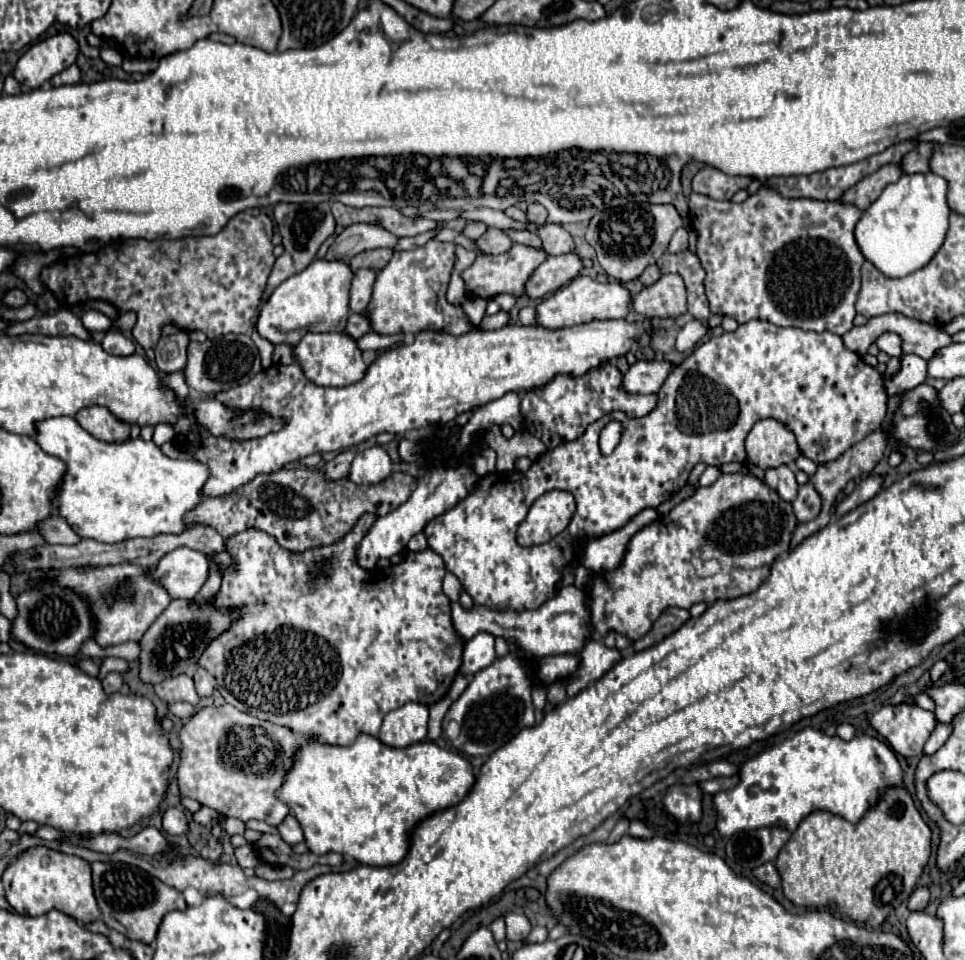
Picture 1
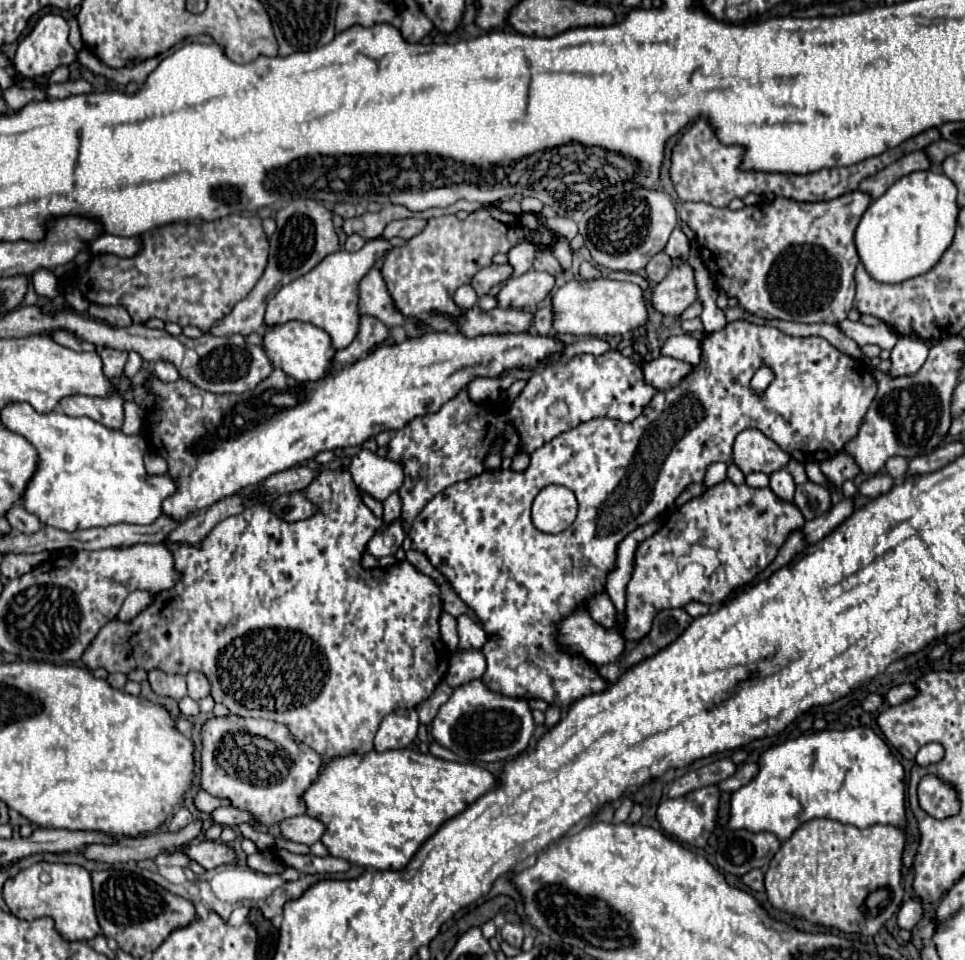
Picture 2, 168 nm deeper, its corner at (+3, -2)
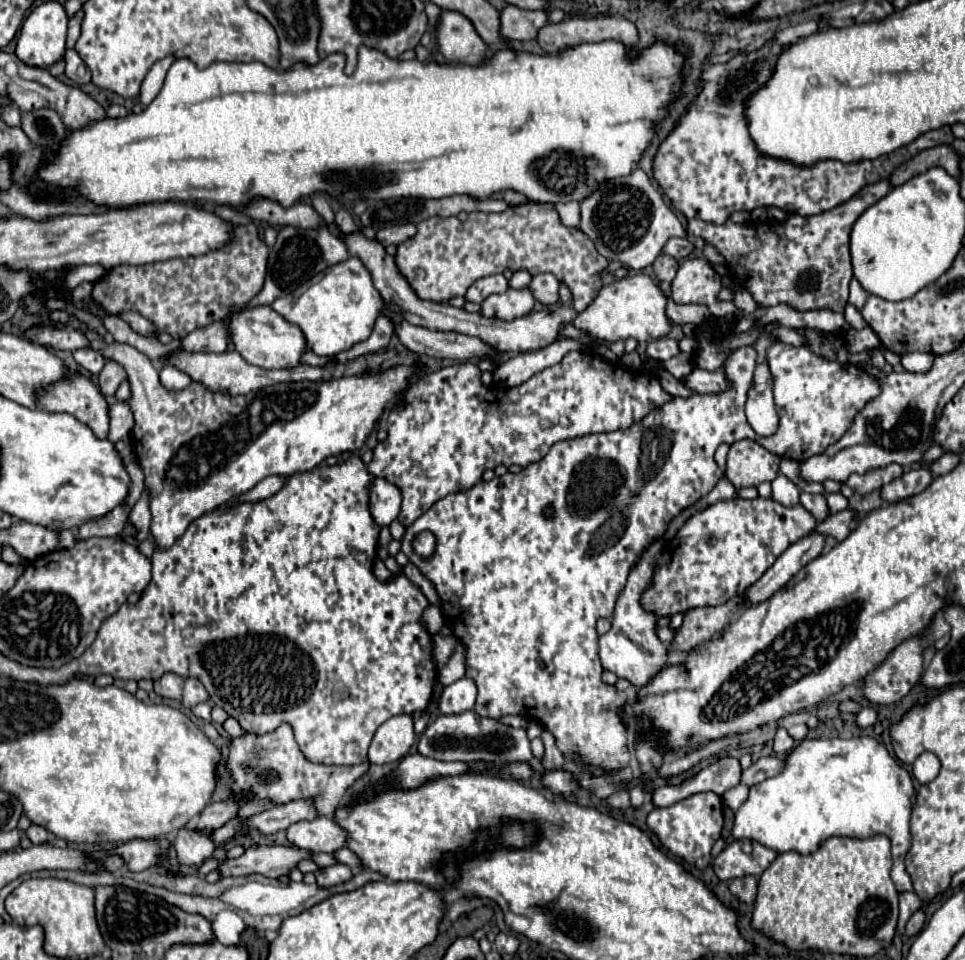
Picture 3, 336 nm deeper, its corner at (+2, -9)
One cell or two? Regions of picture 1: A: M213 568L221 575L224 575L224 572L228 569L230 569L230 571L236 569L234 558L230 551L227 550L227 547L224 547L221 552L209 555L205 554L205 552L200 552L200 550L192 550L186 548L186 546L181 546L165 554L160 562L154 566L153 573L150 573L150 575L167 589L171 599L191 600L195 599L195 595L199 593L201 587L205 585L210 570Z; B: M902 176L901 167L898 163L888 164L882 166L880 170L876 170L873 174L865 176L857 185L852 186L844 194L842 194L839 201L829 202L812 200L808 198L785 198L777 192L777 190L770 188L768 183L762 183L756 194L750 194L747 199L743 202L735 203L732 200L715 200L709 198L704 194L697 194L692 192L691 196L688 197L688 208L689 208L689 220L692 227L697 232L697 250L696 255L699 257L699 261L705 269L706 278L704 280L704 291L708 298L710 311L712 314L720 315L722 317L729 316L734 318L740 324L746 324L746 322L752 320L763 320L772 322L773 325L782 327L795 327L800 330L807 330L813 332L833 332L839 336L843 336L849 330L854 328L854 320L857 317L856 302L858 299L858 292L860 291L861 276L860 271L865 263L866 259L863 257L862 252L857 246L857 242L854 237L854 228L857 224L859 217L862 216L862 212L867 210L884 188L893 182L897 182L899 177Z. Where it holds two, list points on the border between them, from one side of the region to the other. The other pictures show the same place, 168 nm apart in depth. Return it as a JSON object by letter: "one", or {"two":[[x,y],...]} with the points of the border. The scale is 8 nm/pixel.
{"A":"one","B":{"two":[[838,201],[854,205],[861,213]]}}

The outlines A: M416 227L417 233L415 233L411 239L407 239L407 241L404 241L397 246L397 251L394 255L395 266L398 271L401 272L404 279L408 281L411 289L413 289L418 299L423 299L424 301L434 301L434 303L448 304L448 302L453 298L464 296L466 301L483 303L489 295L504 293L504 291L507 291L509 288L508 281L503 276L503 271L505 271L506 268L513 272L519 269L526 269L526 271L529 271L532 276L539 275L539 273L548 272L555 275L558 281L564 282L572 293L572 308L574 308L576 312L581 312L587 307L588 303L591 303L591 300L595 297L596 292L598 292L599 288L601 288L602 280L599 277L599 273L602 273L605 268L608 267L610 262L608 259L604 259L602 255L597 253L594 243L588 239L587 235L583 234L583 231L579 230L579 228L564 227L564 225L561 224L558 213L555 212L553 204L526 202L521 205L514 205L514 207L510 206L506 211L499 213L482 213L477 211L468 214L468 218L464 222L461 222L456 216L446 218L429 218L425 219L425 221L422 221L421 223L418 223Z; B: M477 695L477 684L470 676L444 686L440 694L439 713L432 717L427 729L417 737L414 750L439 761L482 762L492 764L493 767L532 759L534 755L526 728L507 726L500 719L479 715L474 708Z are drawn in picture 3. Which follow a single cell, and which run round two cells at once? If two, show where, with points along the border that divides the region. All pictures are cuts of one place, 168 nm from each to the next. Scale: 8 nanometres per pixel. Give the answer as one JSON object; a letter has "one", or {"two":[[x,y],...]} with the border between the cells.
{"A":{"two":[[502,274],[491,273],[477,278],[465,291],[465,295]]},"B":{"two":[[473,708],[455,713],[439,713]]}}

